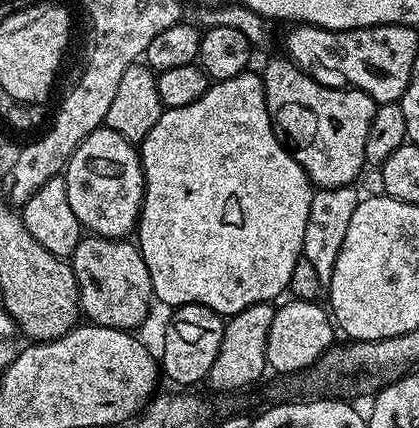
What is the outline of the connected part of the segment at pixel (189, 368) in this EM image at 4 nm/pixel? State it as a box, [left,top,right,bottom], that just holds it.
[158,305,225,387]

